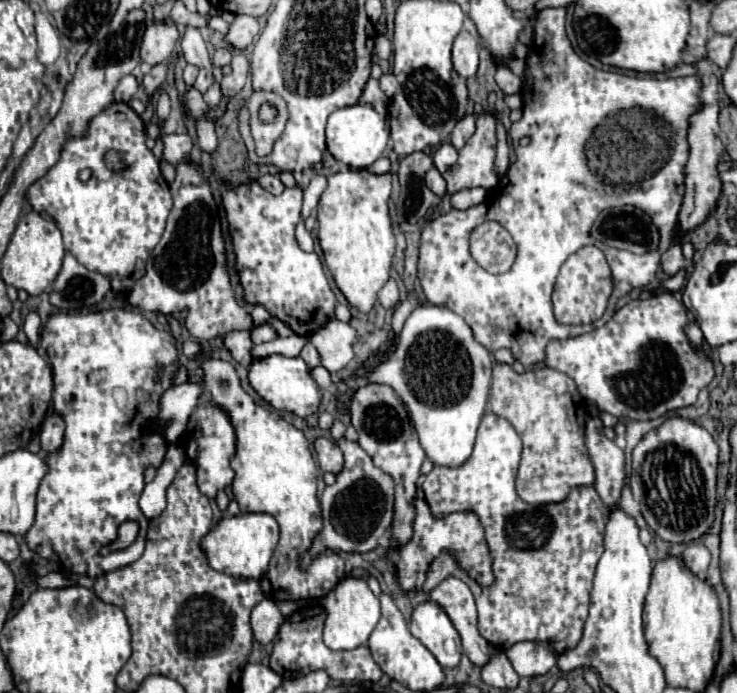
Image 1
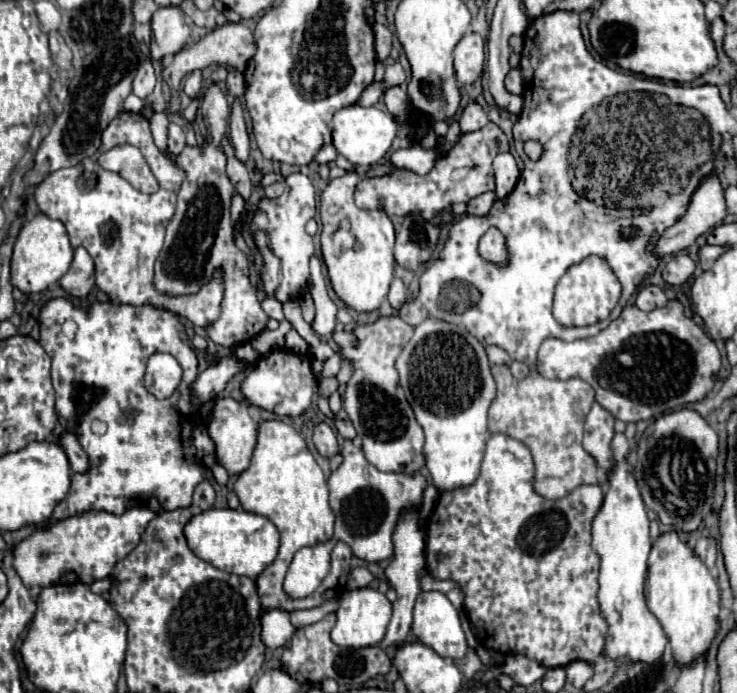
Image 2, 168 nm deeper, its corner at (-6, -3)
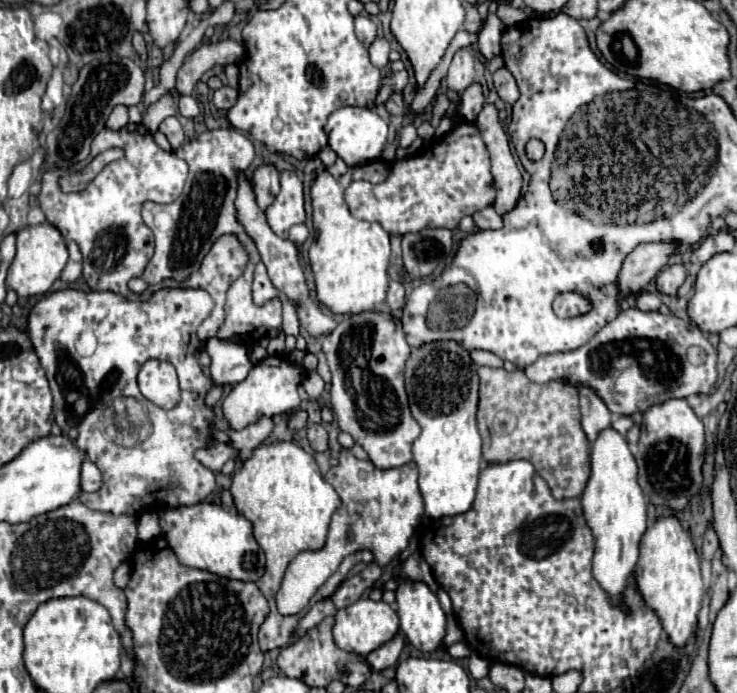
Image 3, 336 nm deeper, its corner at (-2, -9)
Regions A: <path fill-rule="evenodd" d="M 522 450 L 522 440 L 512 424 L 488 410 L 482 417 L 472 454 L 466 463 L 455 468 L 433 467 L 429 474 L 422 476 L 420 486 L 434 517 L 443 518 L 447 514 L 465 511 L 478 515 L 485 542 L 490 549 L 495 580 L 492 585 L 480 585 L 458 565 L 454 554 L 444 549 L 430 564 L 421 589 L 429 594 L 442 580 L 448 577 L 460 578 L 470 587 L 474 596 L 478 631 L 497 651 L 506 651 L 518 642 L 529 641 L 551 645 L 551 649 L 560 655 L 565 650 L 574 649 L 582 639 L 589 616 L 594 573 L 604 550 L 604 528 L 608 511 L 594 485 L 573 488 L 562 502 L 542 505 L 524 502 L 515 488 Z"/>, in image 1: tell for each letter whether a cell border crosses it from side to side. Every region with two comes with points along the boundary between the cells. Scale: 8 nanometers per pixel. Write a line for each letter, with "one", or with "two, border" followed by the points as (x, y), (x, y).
A: one

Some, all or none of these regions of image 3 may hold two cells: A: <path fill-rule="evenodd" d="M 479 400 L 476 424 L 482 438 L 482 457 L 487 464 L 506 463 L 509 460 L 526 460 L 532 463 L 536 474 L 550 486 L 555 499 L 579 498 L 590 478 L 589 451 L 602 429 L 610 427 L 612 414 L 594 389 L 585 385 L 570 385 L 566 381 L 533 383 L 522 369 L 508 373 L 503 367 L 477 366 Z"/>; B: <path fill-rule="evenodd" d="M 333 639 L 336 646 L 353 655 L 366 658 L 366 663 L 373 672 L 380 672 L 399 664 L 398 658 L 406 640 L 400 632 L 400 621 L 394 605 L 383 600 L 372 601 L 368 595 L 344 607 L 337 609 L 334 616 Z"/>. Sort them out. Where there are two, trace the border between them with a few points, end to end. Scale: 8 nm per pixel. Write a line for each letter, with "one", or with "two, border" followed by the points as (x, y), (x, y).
A: two, border (576, 386), (581, 429), (590, 442)
B: two, border (400, 634), (398, 633), (393, 636), (365, 657)

